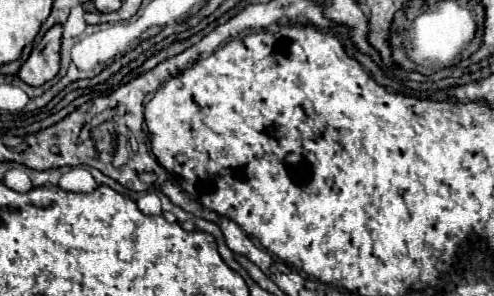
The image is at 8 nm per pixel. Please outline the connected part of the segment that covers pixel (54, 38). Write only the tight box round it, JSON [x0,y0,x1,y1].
[18,26,62,86]

